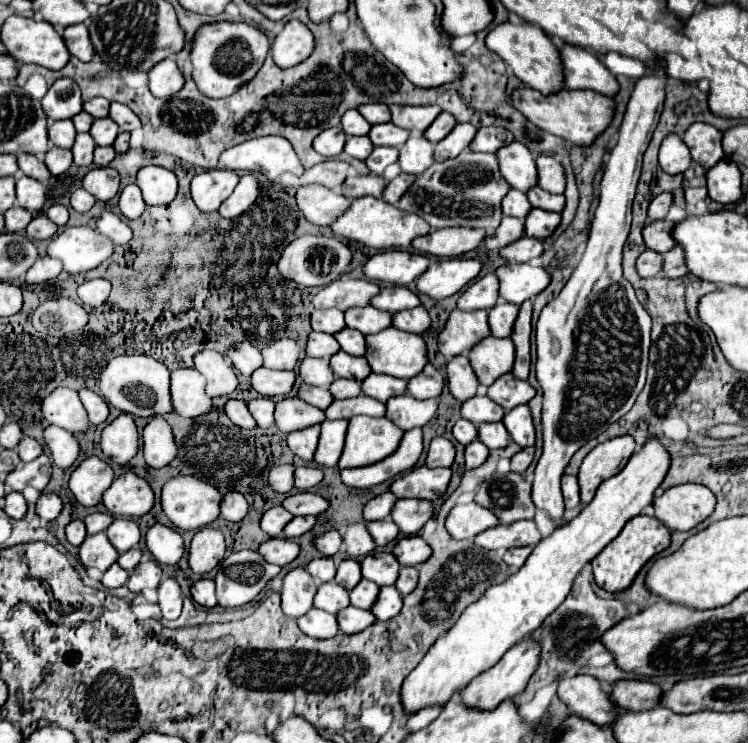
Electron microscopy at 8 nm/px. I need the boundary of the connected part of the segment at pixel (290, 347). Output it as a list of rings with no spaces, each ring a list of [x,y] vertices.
[[[275,339],[261,347],[263,365],[269,369],[293,369],[299,359],[299,347],[293,339]]]

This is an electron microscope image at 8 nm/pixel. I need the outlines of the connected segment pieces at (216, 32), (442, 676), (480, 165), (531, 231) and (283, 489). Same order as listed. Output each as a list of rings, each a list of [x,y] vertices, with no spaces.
[[[219,21],[219,23],[205,23],[197,29],[189,59],[193,65],[193,81],[197,89],[211,99],[221,99],[233,95],[241,85],[251,81],[255,73],[261,69],[265,57],[269,51],[269,39],[265,37],[263,31],[259,31],[253,25],[247,23],[229,23],[229,21]]]
[[[647,437],[645,445],[631,455],[625,469],[601,483],[593,501],[585,505],[577,517],[555,529],[551,537],[541,539],[517,573],[507,577],[501,585],[489,587],[483,597],[471,603],[457,623],[431,645],[427,655],[401,685],[403,711],[413,715],[425,707],[445,705],[477,675],[493,667],[509,647],[531,635],[545,617],[565,601],[581,567],[599,555],[603,547],[619,535],[623,525],[653,501],[653,493],[663,483],[669,465],[671,455],[667,447],[657,437]]]
[[[469,149],[461,151],[461,155],[447,159],[443,163],[433,163],[427,171],[423,171],[409,191],[401,197],[397,207],[401,211],[415,213],[423,217],[433,229],[441,227],[483,227],[487,231],[497,229],[503,213],[501,199],[509,191],[509,183],[499,173],[497,157],[493,153],[473,153]]]
[[[531,209],[529,217],[525,217],[525,235],[545,239],[547,235],[551,235],[555,231],[559,221],[561,221],[559,213],[551,213],[551,211],[543,211],[543,209]]]
[[[277,465],[269,471],[269,487],[277,493],[289,493],[293,489],[293,465]]]

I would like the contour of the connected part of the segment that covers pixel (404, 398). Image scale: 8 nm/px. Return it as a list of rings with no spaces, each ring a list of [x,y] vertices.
[[[397,395],[385,405],[385,417],[403,431],[423,427],[437,411],[437,399],[413,399],[411,395]]]

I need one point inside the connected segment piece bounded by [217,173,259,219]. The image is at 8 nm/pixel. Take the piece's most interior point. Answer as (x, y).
(246, 192)

